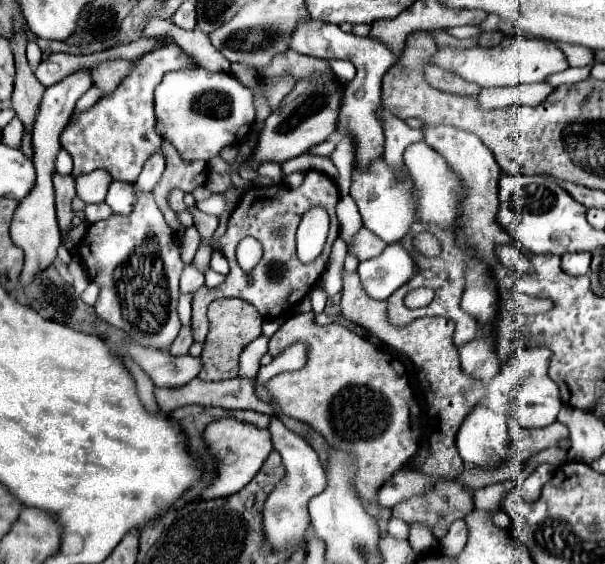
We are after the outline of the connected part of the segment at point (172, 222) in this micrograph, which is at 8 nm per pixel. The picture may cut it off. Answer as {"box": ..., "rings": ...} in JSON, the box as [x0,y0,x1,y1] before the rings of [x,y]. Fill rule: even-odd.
{"box":[152,141,208,237],"rings":[[[168,141],[162,143],[162,153],[166,159],[166,169],[164,169],[160,183],[156,185],[152,193],[166,223],[170,225],[177,237],[181,237],[186,228],[178,221],[175,212],[170,209],[168,195],[174,189],[192,193],[196,187],[204,185],[208,179],[208,163],[206,161],[194,161],[194,163],[182,161],[182,157],[176,153],[176,149]]]}

